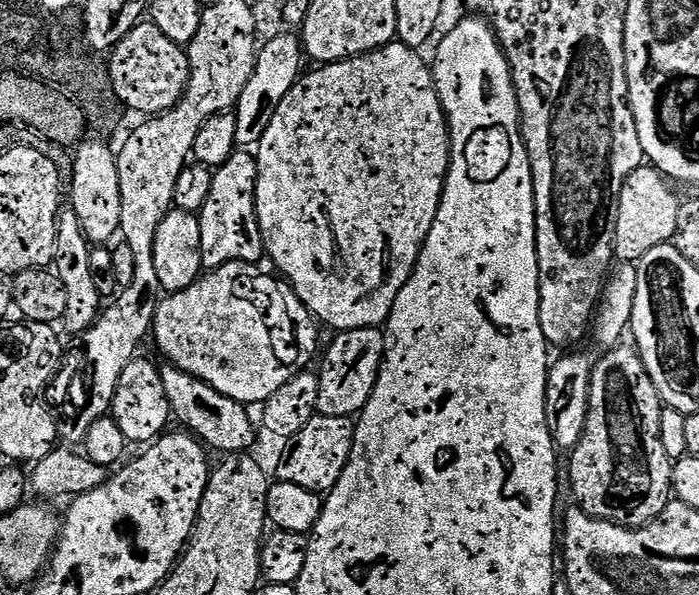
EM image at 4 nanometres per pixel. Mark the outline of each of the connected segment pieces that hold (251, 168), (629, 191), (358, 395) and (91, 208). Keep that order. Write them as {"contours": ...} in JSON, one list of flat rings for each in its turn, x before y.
{"contours":[[[236,150,227,161,217,167,212,173,212,185,210,186,209,197,206,198,204,207,199,210,200,233,202,234,202,246,200,247,200,262,205,269,211,270,221,268,235,260,243,264,255,265,256,260,264,260,264,239,260,233,260,223,256,217,256,158,251,151]],[[642,166,626,178,614,208,614,236,616,232,616,256,620,260,638,262,646,250,675,241,678,230,678,214,681,197,672,193,673,185,663,172,651,166]],[[374,327,355,328,333,336,336,337,324,356,324,365,318,368,320,389,316,410,321,416,352,418,366,406,376,384,376,375,380,373,380,364,384,361,384,334,379,327]],[[85,139,75,149,76,161,72,164,72,200,70,207,78,214,78,222,85,236,96,246,104,246,108,239,120,230,122,218,122,198,118,182,117,153,112,152,100,140]]]}

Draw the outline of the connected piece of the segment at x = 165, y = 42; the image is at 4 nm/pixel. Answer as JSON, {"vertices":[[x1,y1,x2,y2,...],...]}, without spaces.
{"vertices":[[141,22,130,29,111,49,112,61,106,64,106,75,113,83,117,98,121,100,125,109,144,114,159,114,174,107,184,96,184,89,188,86,188,53,179,43,171,41,162,34,151,22]]}

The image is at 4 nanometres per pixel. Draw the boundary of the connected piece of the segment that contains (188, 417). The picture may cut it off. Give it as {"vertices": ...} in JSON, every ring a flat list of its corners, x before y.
{"vertices":[[171,362,160,368,160,377,166,390,168,405,172,408,172,416,180,419,191,435,203,441,209,449,217,448,220,454,244,454,251,449,248,447,251,446,256,432,252,429,252,420,248,417,249,409,245,405,231,400,226,394,211,388,206,381,183,372]]}

